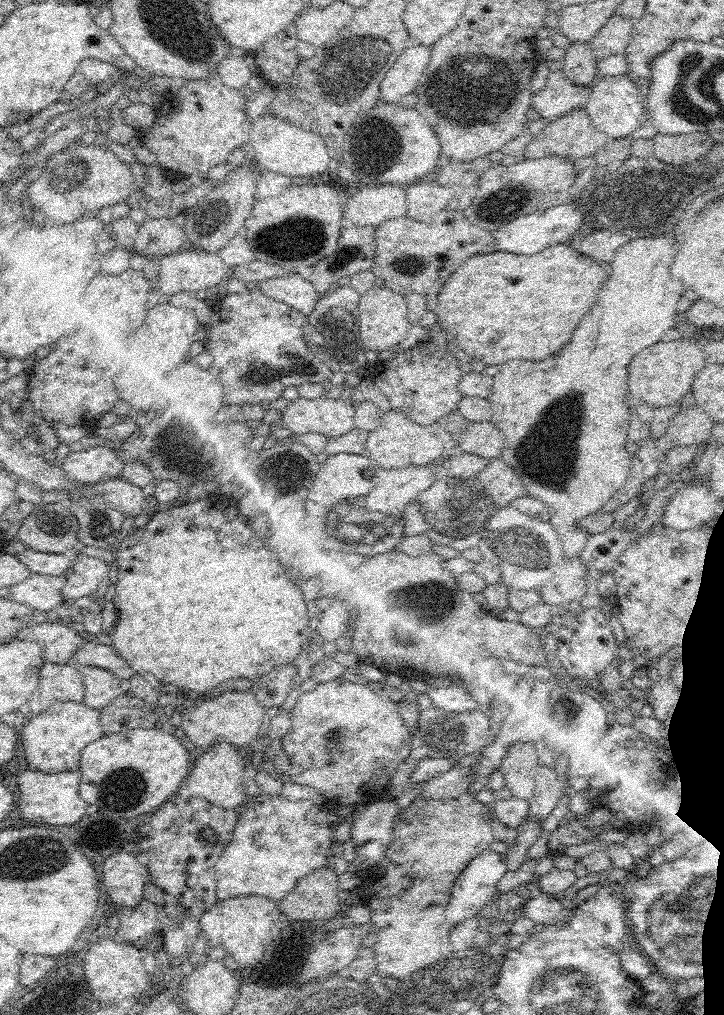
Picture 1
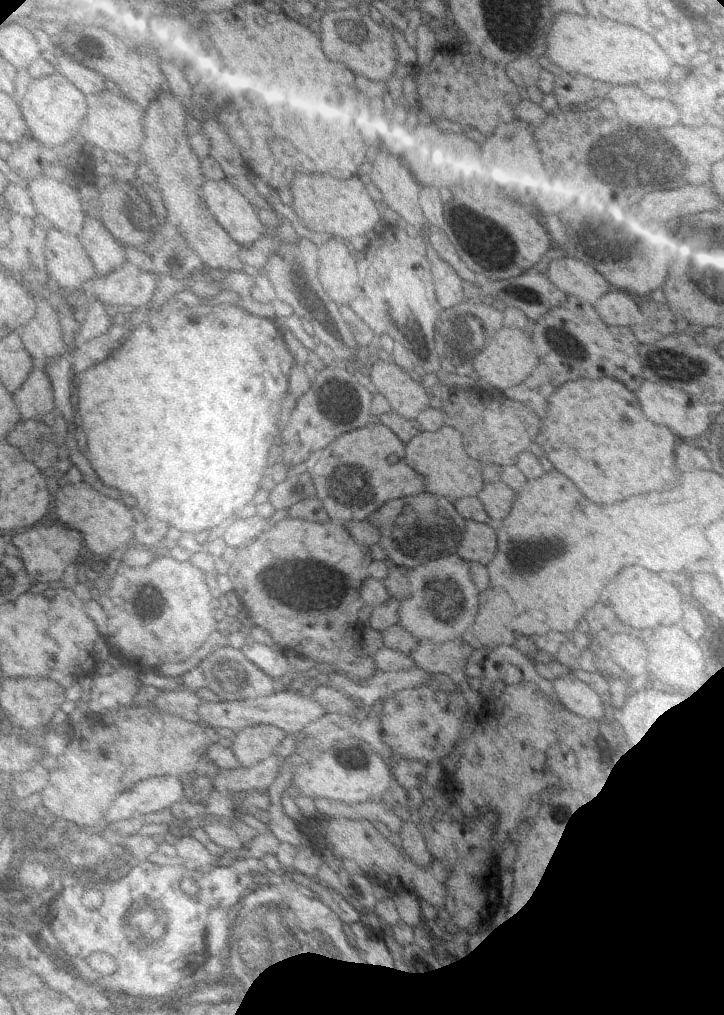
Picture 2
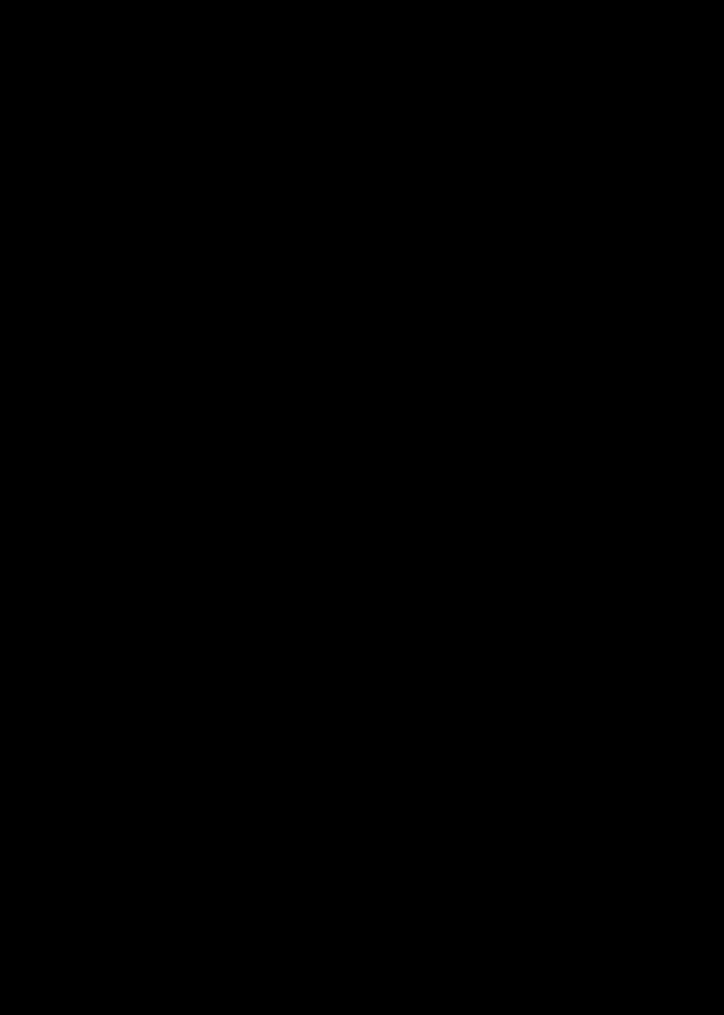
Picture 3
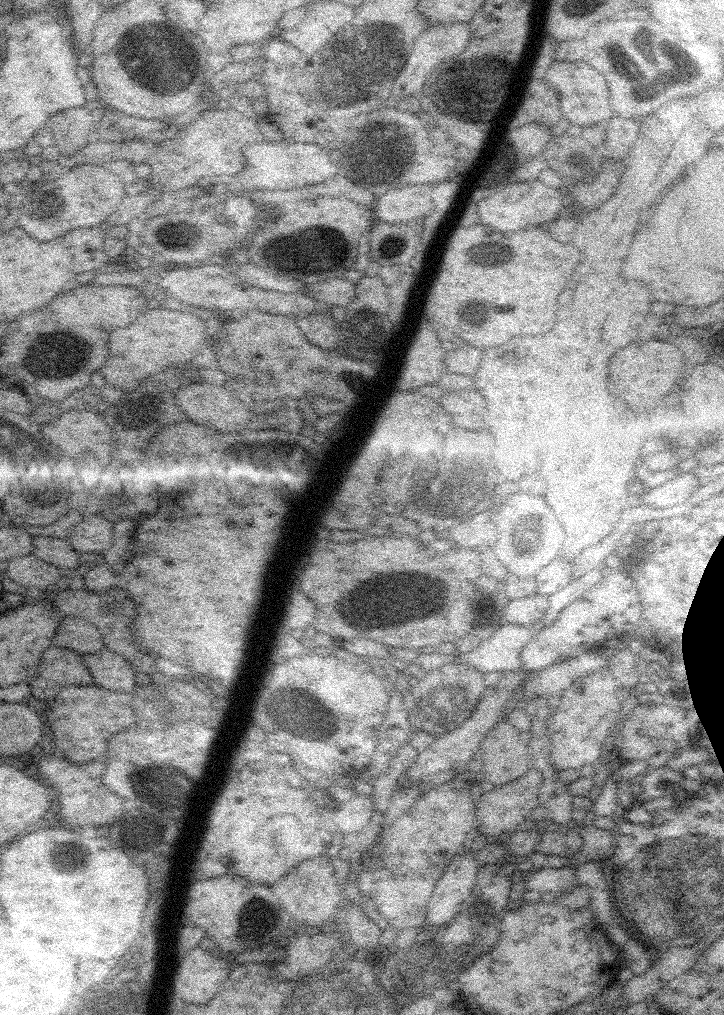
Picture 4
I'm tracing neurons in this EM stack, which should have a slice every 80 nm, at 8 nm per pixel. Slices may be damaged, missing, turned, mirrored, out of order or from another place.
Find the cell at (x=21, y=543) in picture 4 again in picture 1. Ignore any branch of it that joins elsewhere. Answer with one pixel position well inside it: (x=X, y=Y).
(x=6, y=571)

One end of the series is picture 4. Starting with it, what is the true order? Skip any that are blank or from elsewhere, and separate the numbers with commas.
4, 2, 1

